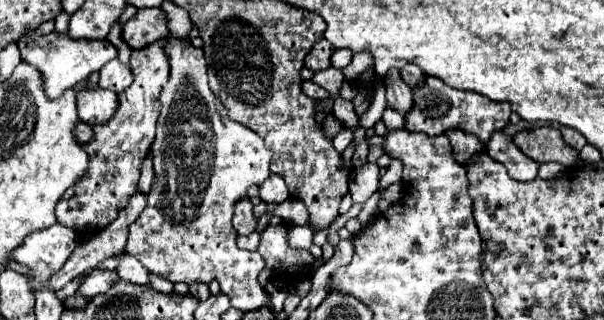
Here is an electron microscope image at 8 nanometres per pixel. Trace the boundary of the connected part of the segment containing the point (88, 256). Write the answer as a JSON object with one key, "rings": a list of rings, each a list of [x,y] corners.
{"rings":[[[137,190],[131,202],[119,212],[117,220],[113,220],[105,230],[95,234],[91,240],[81,242],[73,250],[73,256],[69,256],[69,260],[53,276],[53,282],[49,282],[49,286],[53,286],[53,290],[61,290],[69,280],[79,276],[81,272],[87,272],[93,266],[97,266],[101,260],[123,252],[127,228],[137,218],[137,214],[145,208],[145,202],[147,202],[147,196],[141,190]]]}

